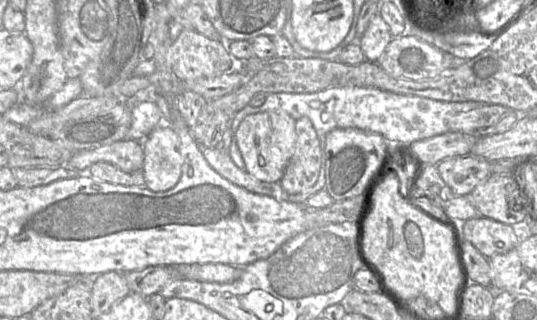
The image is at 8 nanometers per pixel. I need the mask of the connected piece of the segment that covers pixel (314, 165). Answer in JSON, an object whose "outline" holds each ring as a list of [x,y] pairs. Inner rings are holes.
{"outline":[[[306,116],[299,118],[295,129],[294,152],[280,180],[282,189],[288,194],[298,194],[312,187],[323,164],[323,151],[311,120]]]}

